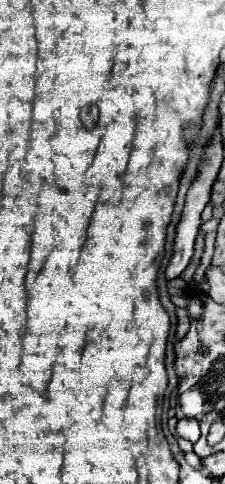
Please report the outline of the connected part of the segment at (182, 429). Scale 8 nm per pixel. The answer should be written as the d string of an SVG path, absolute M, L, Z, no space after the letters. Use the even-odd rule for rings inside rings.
M180 419L178 425L176 425L176 435L196 443L200 439L200 427L198 427L198 423L194 419Z

